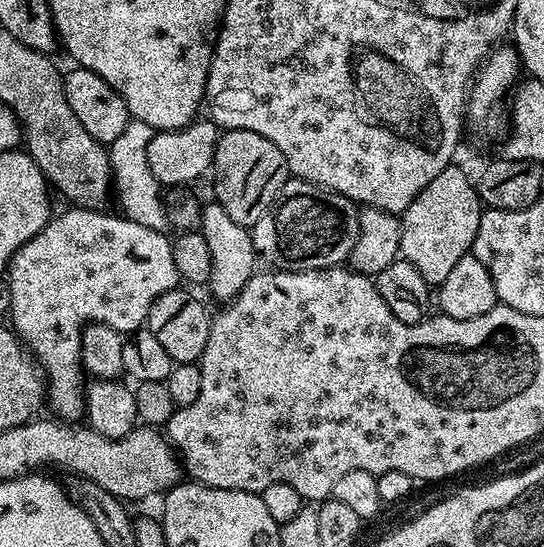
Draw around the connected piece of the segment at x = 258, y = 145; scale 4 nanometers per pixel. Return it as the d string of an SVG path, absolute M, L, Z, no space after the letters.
M225 129L219 134L211 172L216 173L215 204L220 205L234 223L245 227L254 226L262 219L266 210L272 208L280 188L290 180L282 151L278 151L270 139L245 129Z

